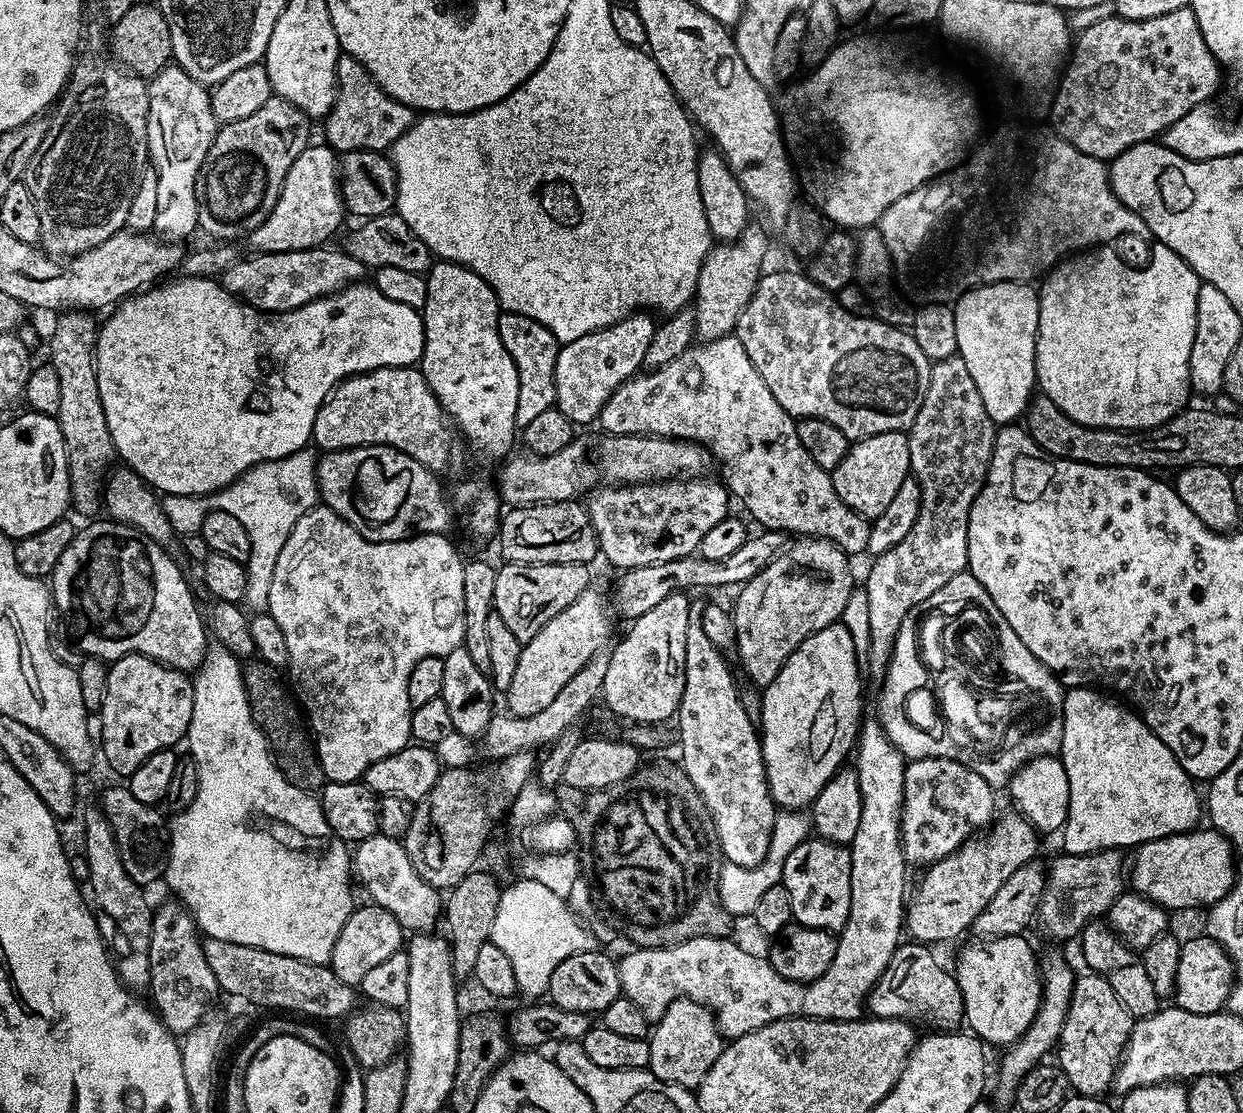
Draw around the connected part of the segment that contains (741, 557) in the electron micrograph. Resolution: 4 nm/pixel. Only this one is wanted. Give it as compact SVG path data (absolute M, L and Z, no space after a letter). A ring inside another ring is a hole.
M760 530L749 535L746 542L742 542L742 546L738 546L738 550L734 550L734 554L730 554L730 558L722 558L721 560L707 560L706 557L699 554L678 558L676 561L659 562L657 565L638 566L637 568L625 571L617 582L616 589L610 592L610 600L614 605L615 611L625 616L628 622L637 620L642 614L646 614L646 610L650 610L653 606L658 606L658 602L662 602L662 598L670 598L670 594L675 592L687 593L688 588L720 588L723 584L736 584L742 586L750 578L754 578L754 574L761 572L775 556L779 556L786 547L786 536L783 532L773 532L771 530Z

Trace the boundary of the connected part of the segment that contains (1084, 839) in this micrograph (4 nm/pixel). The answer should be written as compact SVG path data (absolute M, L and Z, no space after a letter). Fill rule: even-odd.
M1095 687L1070 688L1064 693L1064 729L1062 730L1062 742L1060 743L1058 759L1064 763L1066 778L1070 786L1068 821L1064 823L1062 829L1062 837L1064 836L1063 851L1069 856L1081 856L1087 852L1098 852L1106 848L1124 850L1127 849L1127 844L1139 846L1151 840L1157 840L1158 838L1177 836L1183 832L1193 831L1202 820L1201 793L1200 796L1196 793L1197 785L1194 783L1192 777L1186 774L1186 770L1182 770L1178 758L1174 758L1174 754L1166 746L1166 742L1162 742L1162 738L1158 738L1158 734L1154 734L1150 730L1150 726L1146 726L1146 722L1140 719L1131 707L1125 706L1123 703L1120 703L1121 705L1111 704L1104 696L1107 695L1105 695L1103 691L1097 690Z

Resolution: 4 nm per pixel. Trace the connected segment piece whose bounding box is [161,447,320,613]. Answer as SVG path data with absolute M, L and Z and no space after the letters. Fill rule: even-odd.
M311 447L289 452L286 458L267 460L255 464L246 470L233 484L206 496L168 495L161 499L163 512L169 519L173 533L180 536L199 533L205 514L212 510L226 510L226 514L234 514L252 539L252 553L246 561L248 569L247 599L252 600L253 613L263 612L268 607L270 598L270 581L274 579L274 566L278 562L278 554L282 554L282 546L286 546L286 538L290 538L290 530L305 516L311 508L317 507L320 500L320 488L316 484L316 462L318 456Z

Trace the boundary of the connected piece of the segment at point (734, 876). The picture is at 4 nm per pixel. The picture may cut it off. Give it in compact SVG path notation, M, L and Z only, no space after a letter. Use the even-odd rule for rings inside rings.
M793 809L779 811L775 818L774 830L771 832L770 847L766 852L766 858L762 858L758 866L747 868L725 863L721 867L719 907L725 908L733 918L751 917L754 906L758 906L758 901L762 899L762 894L766 894L770 886L783 881L786 860L802 841L809 839L811 830L811 817L805 811Z

